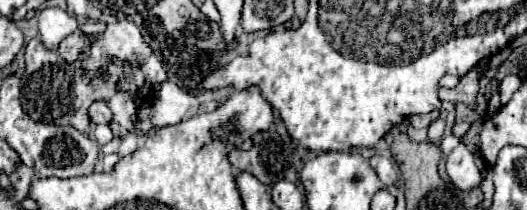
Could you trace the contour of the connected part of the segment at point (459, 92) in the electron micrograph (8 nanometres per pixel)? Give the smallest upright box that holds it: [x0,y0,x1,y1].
[438,65,480,109]

